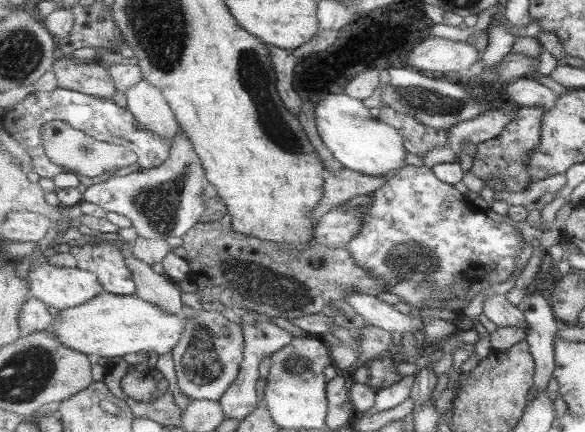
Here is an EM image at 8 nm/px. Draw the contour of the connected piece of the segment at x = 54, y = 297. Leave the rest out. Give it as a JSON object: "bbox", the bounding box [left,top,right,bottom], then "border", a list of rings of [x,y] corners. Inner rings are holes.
{"bbox":[25,263,105,311],"border":[[[46,263],[39,265],[31,271],[25,271],[28,275],[31,295],[42,300],[48,306],[52,306],[59,311],[64,311],[93,300],[105,291],[105,287],[100,283],[98,276],[94,272],[80,268],[63,268],[51,266]]]}

